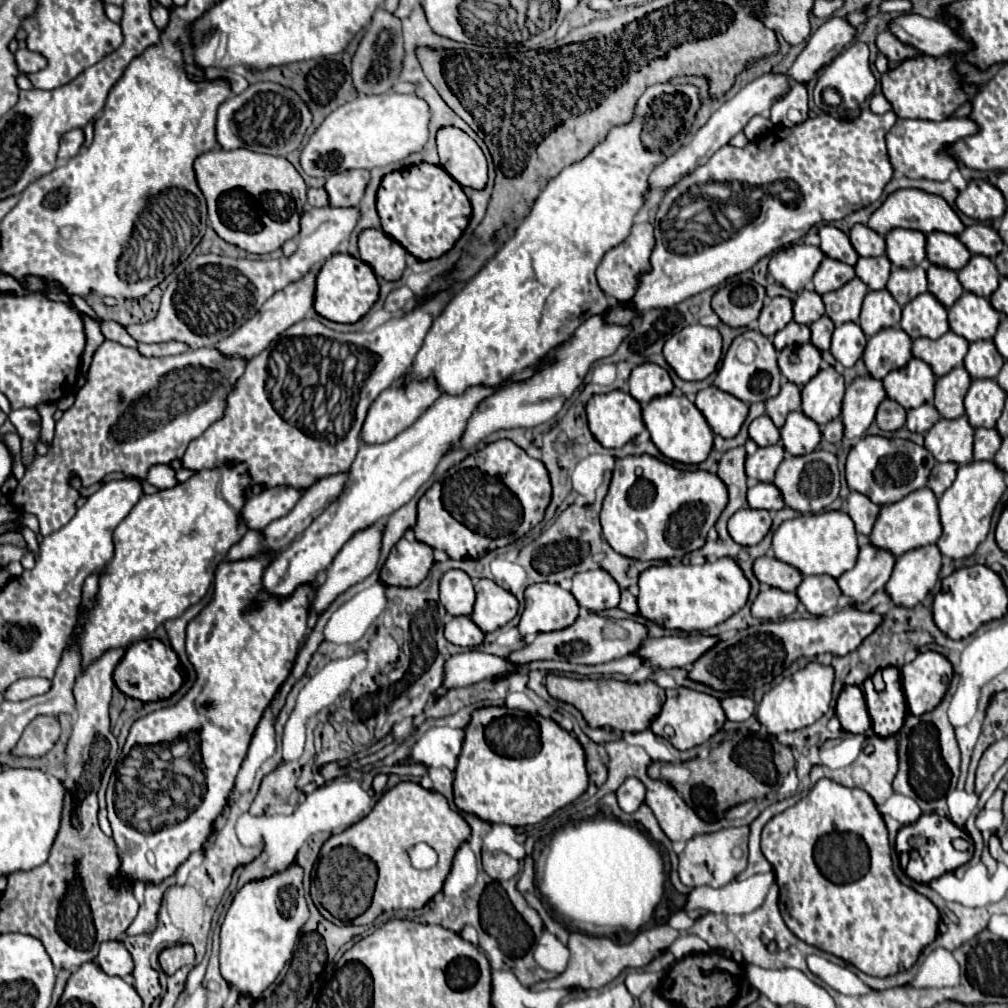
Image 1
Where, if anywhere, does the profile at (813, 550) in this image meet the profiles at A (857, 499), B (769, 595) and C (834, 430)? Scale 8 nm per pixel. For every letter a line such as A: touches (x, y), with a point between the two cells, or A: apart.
A: touches (852, 520)
B: apart
C: apart

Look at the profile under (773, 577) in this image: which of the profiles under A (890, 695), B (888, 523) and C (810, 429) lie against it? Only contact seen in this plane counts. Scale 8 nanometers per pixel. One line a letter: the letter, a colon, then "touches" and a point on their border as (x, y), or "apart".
A: apart
B: apart
C: apart

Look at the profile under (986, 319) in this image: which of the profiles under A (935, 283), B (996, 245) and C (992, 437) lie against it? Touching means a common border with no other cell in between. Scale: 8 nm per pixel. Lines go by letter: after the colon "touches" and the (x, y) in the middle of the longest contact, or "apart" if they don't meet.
A: touches (955, 300)
B: apart
C: apart

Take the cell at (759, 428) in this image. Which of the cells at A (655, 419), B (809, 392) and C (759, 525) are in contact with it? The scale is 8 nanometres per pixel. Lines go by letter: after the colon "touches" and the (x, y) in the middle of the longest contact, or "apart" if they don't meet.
A: apart
B: apart
C: apart

